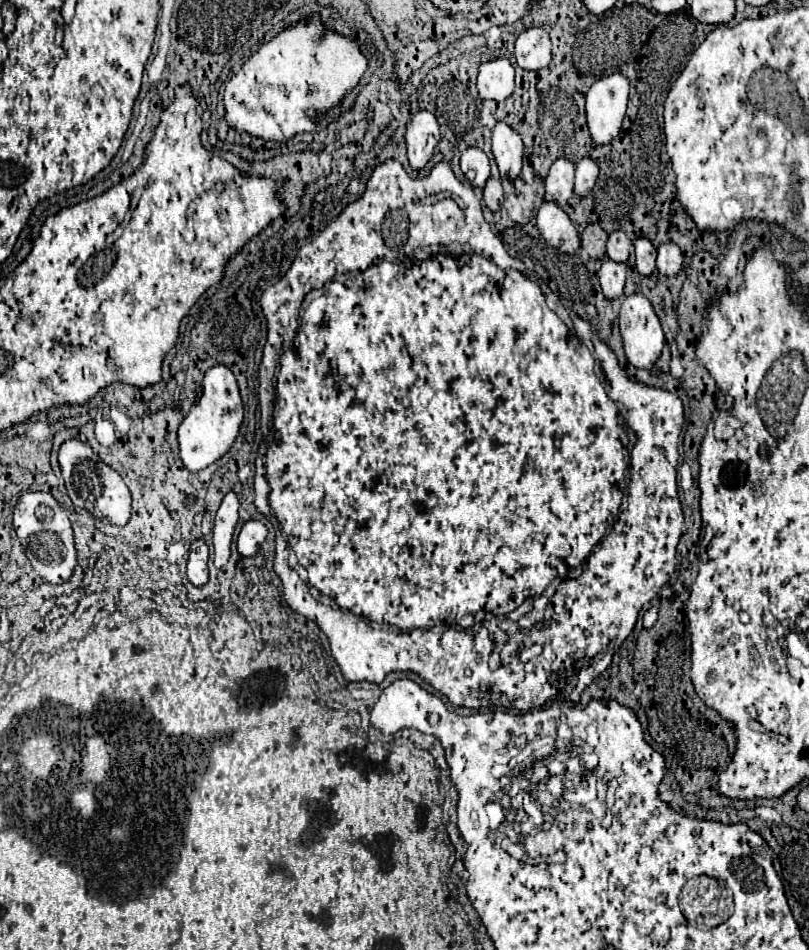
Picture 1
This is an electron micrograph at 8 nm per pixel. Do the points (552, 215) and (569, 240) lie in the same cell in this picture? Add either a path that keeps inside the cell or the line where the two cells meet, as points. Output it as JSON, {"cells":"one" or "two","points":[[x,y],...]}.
{"cells":"one","points":[[563,228]]}

